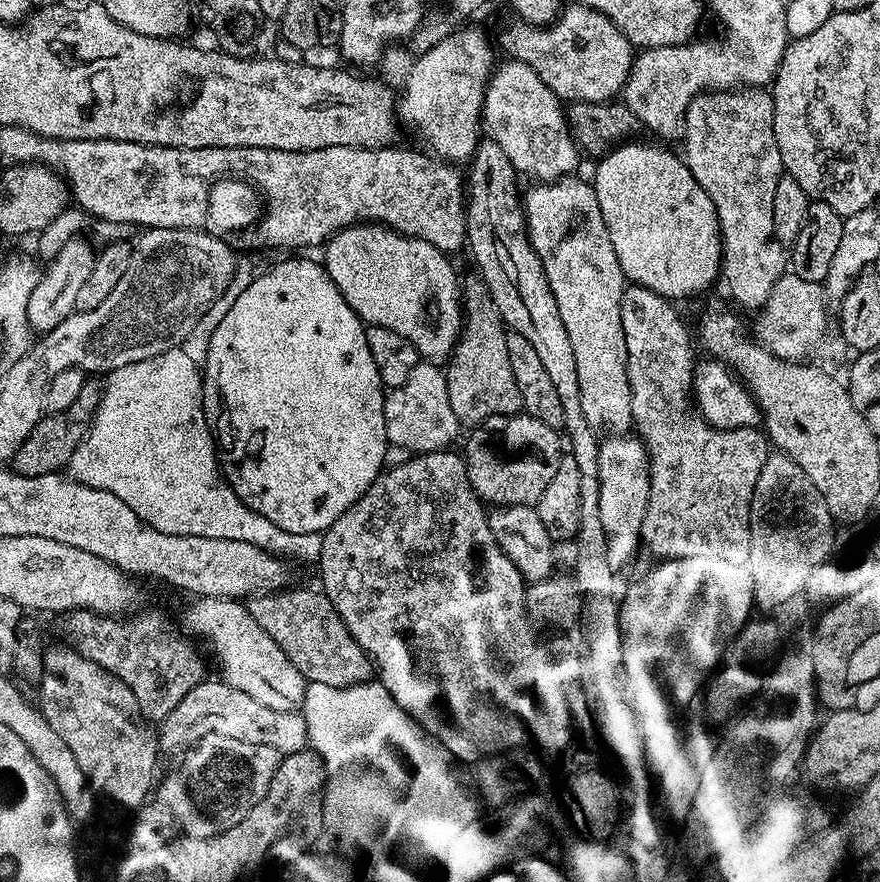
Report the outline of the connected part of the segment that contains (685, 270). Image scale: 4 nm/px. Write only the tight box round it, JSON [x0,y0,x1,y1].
[594,142,724,296]

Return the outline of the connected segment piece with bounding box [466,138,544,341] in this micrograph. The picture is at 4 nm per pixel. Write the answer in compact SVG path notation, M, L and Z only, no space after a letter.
M484 138L477 143L475 152L470 157L470 163L466 168L466 248L472 251L472 260L476 263L475 271L486 282L487 289L490 290L490 296L494 299L494 306L498 307L499 316L503 318L505 327L514 331L528 341L528 336L538 336L538 320L530 320L528 318L528 308L524 304L524 280L520 280L520 268L544 268L542 262L538 258L538 254L534 250L534 246L528 237L528 220L524 217L524 201L522 199L521 189L516 189L516 180L518 181L518 173L515 166L510 162L510 158L506 158L506 150L502 150L502 146L498 146L498 142L494 142L490 138Z

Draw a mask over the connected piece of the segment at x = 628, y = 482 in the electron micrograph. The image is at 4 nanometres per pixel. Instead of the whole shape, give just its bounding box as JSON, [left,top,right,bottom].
[598,434,650,574]

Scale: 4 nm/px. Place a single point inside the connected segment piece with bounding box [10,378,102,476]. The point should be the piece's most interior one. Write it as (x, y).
(47, 448)

